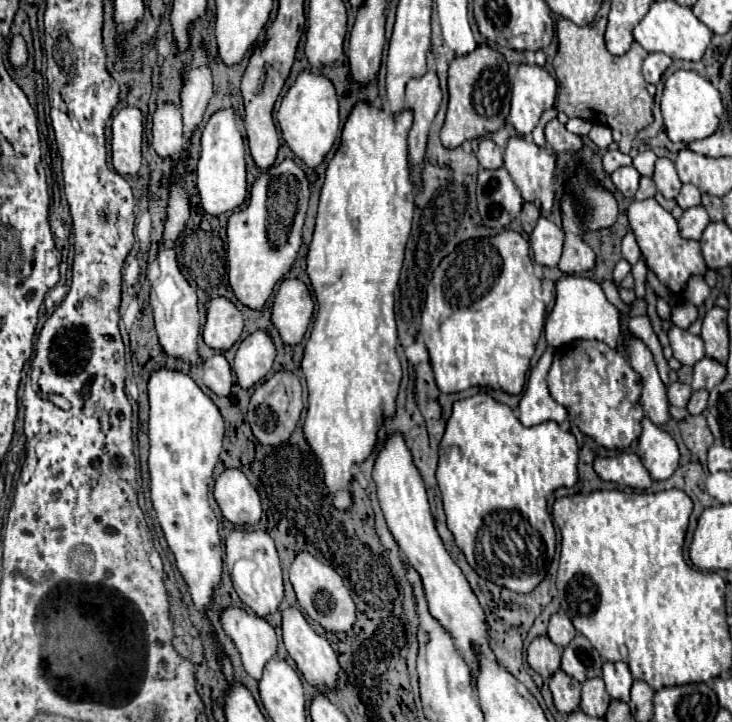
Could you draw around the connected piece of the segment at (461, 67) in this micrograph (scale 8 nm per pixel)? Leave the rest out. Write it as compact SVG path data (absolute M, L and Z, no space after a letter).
M483 44L477 46L471 54L455 58L449 66L449 106L441 130L441 142L445 148L453 150L459 148L465 140L483 138L491 132L497 132L509 116L509 102L509 64L505 62L503 54Z

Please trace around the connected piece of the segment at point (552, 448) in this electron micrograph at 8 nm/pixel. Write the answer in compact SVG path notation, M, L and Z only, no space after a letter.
M475 394L471 398L457 400L453 404L453 414L447 420L447 430L445 430L445 436L443 436L443 442L441 442L437 482L439 482L441 494L443 494L443 506L445 506L445 514L447 514L447 526L453 532L455 542L457 542L459 550L465 554L469 566L481 578L485 578L485 580L489 580L489 582L493 582L497 586L509 588L513 592L519 592L519 594L529 594L529 592L533 592L543 582L543 578L547 574L547 568L549 568L556 550L556 534L554 526L551 524L551 516L547 512L547 496L553 494L557 488L563 488L563 486L565 488L573 488L577 484L577 480L579 480L579 474L577 474L577 440L575 440L575 436L571 432L563 432L555 422L543 422L539 426L525 428L517 420L517 416L513 414L513 410L509 406L495 402L489 394Z

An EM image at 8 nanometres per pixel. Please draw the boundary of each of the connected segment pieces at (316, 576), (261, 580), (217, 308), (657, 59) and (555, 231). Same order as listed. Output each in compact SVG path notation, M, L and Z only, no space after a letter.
M299 552L289 570L289 580L295 588L299 606L307 612L311 620L323 626L327 632L349 632L355 624L355 602L343 584L341 576L327 564L309 556L307 552Z
M233 530L225 542L225 556L233 588L239 594L241 602L245 602L261 618L277 612L283 600L283 572L271 536L261 530L255 532Z
M227 298L211 300L207 308L207 322L203 328L203 340L209 348L225 352L243 332L243 316L237 306Z
M651 52L645 62L643 62L643 76L647 82L657 84L661 80L661 74L667 70L667 66L671 64L671 58L663 52Z
M541 216L537 226L531 232L529 242L531 242L535 262L547 268L555 268L561 258L565 232L557 224L553 224L549 218Z

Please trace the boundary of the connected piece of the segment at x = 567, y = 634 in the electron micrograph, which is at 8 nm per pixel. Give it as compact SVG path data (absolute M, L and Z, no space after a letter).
M559 612L559 614L553 614L553 616L551 616L547 636L551 638L551 642L553 642L555 646L565 648L565 646L573 640L573 636L575 636L575 628L573 628L571 620L569 620L563 612Z

